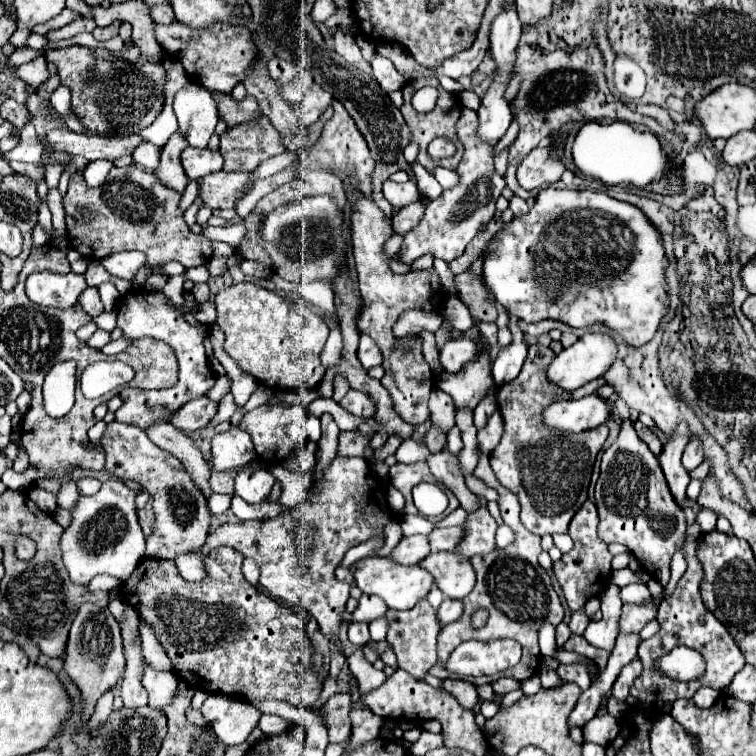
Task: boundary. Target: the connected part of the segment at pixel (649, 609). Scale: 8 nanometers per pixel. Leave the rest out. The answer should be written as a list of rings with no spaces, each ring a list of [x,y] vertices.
[[[654,600],[644,604],[624,604],[620,616],[620,632],[640,632],[650,620],[656,618]]]

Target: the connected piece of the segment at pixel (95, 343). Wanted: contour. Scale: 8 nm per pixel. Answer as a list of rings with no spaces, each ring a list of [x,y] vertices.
[[[96,330],[92,336],[90,336],[90,340],[86,342],[90,348],[96,348],[96,350],[100,350],[102,346],[106,346],[110,342],[110,334],[108,332],[104,332],[104,330]]]

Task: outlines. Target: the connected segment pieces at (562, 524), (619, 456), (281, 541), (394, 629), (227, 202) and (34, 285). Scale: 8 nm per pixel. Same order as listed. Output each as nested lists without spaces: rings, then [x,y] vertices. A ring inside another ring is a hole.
[[[532,344],[520,374],[496,388],[498,410],[504,420],[504,434],[500,444],[490,452],[490,464],[502,486],[512,490],[522,504],[522,524],[536,536],[568,532],[568,524],[578,508],[588,498],[590,474],[594,460],[608,438],[608,426],[568,434],[546,428],[542,412],[556,400],[570,398],[570,390],[558,388],[546,380],[546,368],[554,360],[548,346]]]
[[[632,422],[622,424],[618,440],[602,454],[600,478],[596,482],[596,508],[600,514],[598,536],[606,544],[624,544],[636,556],[642,570],[666,586],[670,580],[670,560],[684,544],[686,516],[674,496],[670,496],[658,458],[638,438]]]
[[[334,458],[330,468],[326,468],[324,472],[324,480],[316,484],[312,492],[308,492],[308,498],[298,508],[272,520],[222,524],[220,528],[210,532],[206,544],[198,552],[176,556],[176,564],[186,580],[198,582],[202,580],[202,576],[206,576],[202,558],[216,546],[230,546],[242,556],[256,560],[256,564],[260,566],[260,586],[264,586],[274,598],[308,611],[318,620],[322,634],[332,640],[332,636],[338,634],[338,628],[342,624],[340,614],[346,608],[346,600],[350,598],[350,584],[340,582],[334,576],[334,570],[352,546],[358,546],[360,542],[366,542],[374,536],[384,539],[383,528],[391,521],[393,516],[386,495],[375,480],[368,460]],[[296,518],[306,518],[318,528],[316,550],[310,558],[300,558],[296,552],[292,530]]]
[[[420,600],[412,610],[406,610],[406,612],[388,610],[386,620],[388,620],[388,636],[386,636],[386,640],[390,642],[394,654],[398,656],[400,668],[406,670],[408,674],[412,674],[414,678],[422,680],[424,674],[438,662],[436,638],[438,638],[438,632],[442,630],[442,624],[438,624],[436,608],[432,608],[428,604],[428,600]]]
[[[212,172],[200,180],[200,196],[206,206],[236,208],[236,202],[250,190],[252,172]]]
[[[34,272],[26,280],[26,294],[32,302],[52,308],[70,308],[76,304],[78,294],[86,288],[86,280],[80,274],[54,274],[54,272]]]

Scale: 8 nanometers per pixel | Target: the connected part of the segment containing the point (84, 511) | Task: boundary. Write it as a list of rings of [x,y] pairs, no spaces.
[[[110,478],[100,492],[90,498],[80,498],[72,510],[72,524],[62,536],[62,558],[74,584],[88,584],[96,574],[110,574],[118,580],[128,580],[134,568],[144,558],[146,538],[136,518],[136,492],[122,480]]]

